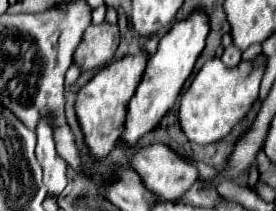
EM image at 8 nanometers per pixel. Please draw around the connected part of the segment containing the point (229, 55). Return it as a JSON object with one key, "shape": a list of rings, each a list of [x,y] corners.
{"shape":[[[231,43],[225,51],[223,51],[223,55],[221,55],[221,61],[227,65],[227,67],[235,67],[239,61],[241,61],[241,51]]]}

